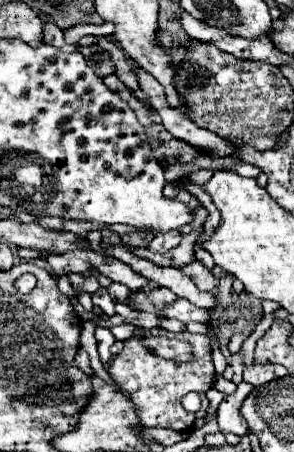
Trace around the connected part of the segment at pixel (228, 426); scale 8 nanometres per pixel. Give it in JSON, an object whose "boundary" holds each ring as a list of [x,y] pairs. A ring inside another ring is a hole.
{"boundary":[[[240,382],[238,390],[232,396],[226,396],[222,400],[222,404],[218,406],[216,420],[218,420],[218,430],[222,434],[230,434],[232,432],[232,434],[244,436],[248,432],[246,420],[240,414],[240,404],[246,398],[246,394],[250,394],[250,390],[252,390],[252,386],[248,382]]]}

